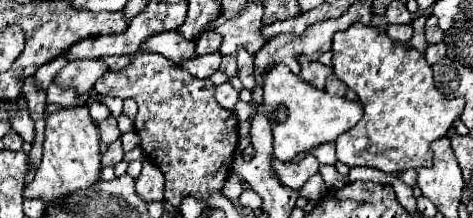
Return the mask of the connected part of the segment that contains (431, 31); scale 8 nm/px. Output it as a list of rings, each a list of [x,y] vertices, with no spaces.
[[[430,16],[428,22],[426,22],[426,40],[428,40],[428,44],[438,44],[438,42],[442,42],[442,38],[444,38],[444,32],[440,30],[438,20],[434,16]]]

